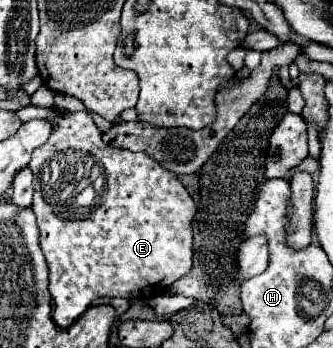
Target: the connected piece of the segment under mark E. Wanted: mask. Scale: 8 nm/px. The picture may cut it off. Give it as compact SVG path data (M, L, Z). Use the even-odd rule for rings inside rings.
M77 111L77 113L57 113L57 123L53 125L53 133L47 141L49 147L39 147L33 151L29 169L33 171L33 213L37 217L37 225L41 231L39 237L39 245L41 251L45 255L47 267L49 267L49 293L53 297L55 309L53 309L53 321L59 327L69 327L73 325L73 321L77 317L81 317L85 313L85 309L91 305L93 299L97 297L123 297L123 299L145 299L157 293L167 291L169 285L173 285L179 277L187 275L191 271L191 259L193 259L193 231L191 231L191 221L195 215L195 203L191 199L191 195L187 193L187 189L181 185L181 181L177 179L177 175L173 175L171 171L165 171L157 161L153 161L149 155L145 153L133 153L133 151L125 151L125 149L117 149L117 147L109 147L101 141L101 131L95 127L91 115L87 111ZM93 187L93 203L91 205L79 205L79 195L87 189Z

